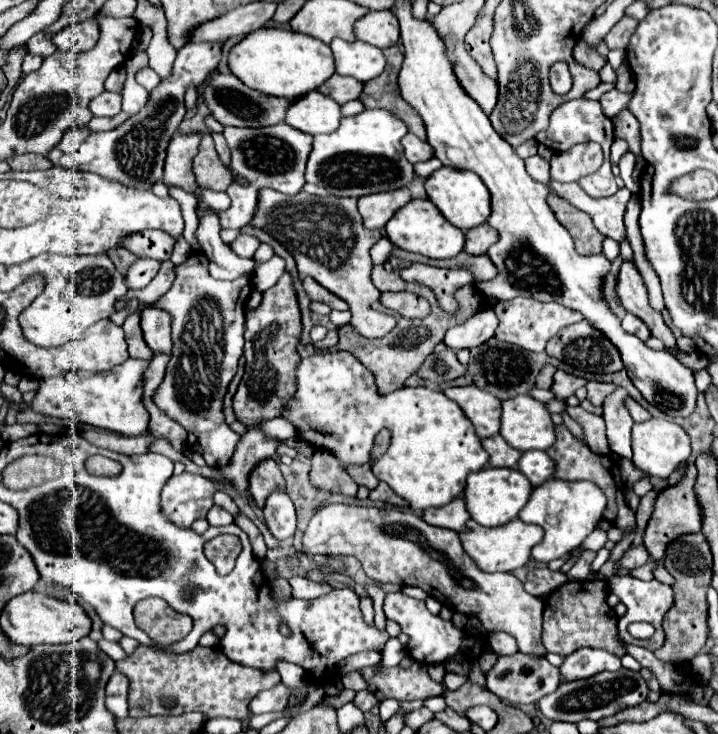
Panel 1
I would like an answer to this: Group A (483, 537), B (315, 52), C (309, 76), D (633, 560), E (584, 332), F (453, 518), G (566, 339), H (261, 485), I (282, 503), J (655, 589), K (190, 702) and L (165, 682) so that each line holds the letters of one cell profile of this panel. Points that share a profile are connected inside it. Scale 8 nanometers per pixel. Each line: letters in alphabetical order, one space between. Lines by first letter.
A
B C
D
E G
F
H
I
J
K L

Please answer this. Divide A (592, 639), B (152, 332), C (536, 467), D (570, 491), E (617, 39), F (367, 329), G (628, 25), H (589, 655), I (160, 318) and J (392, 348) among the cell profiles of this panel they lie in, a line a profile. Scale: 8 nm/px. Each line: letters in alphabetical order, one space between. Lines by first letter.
A
B I
C
D
E G
F
H
J

